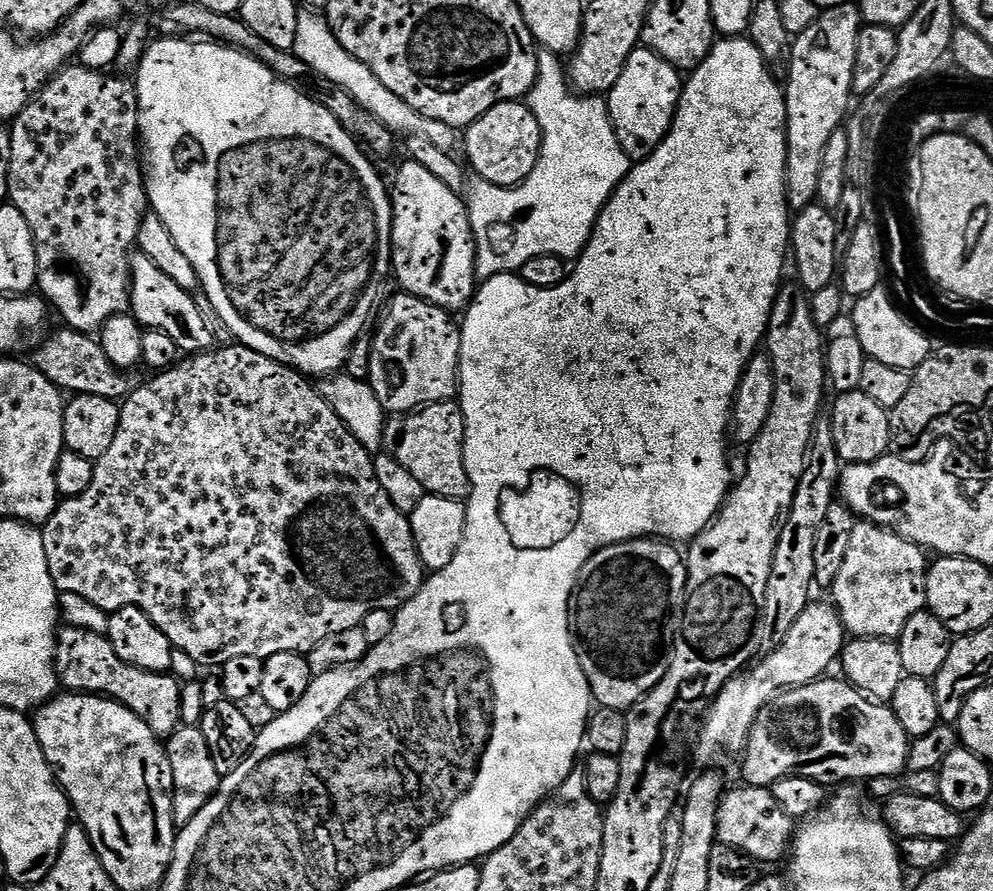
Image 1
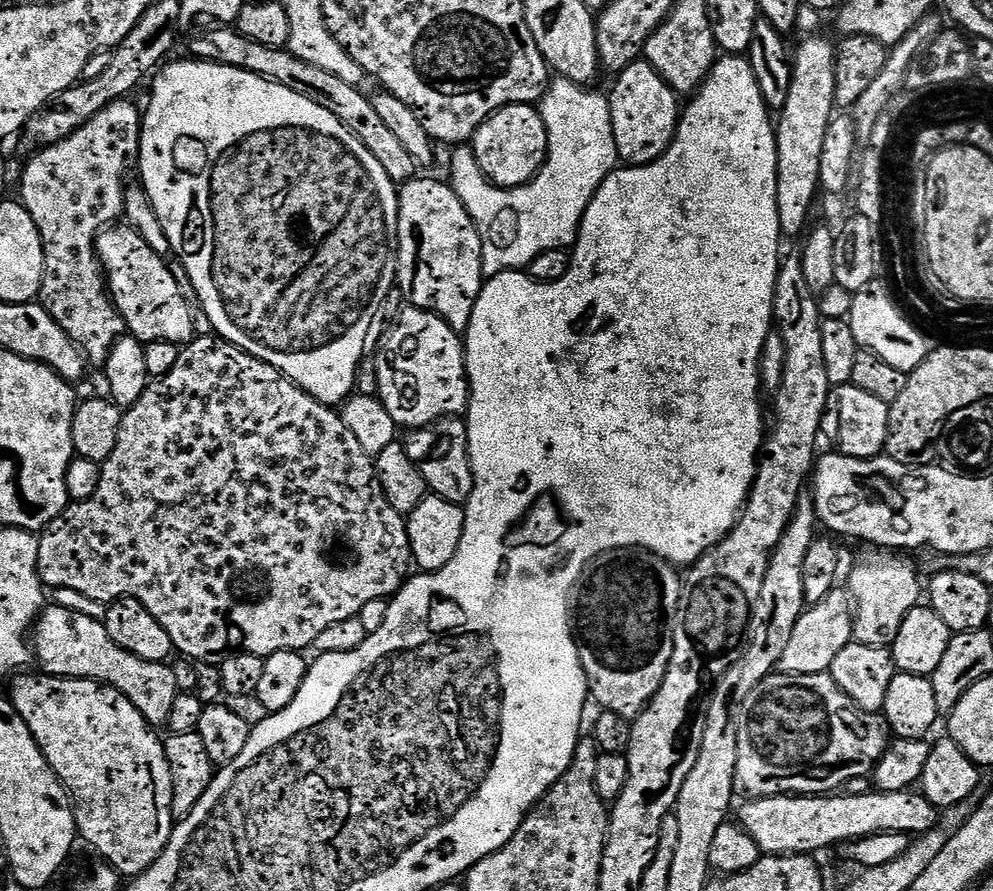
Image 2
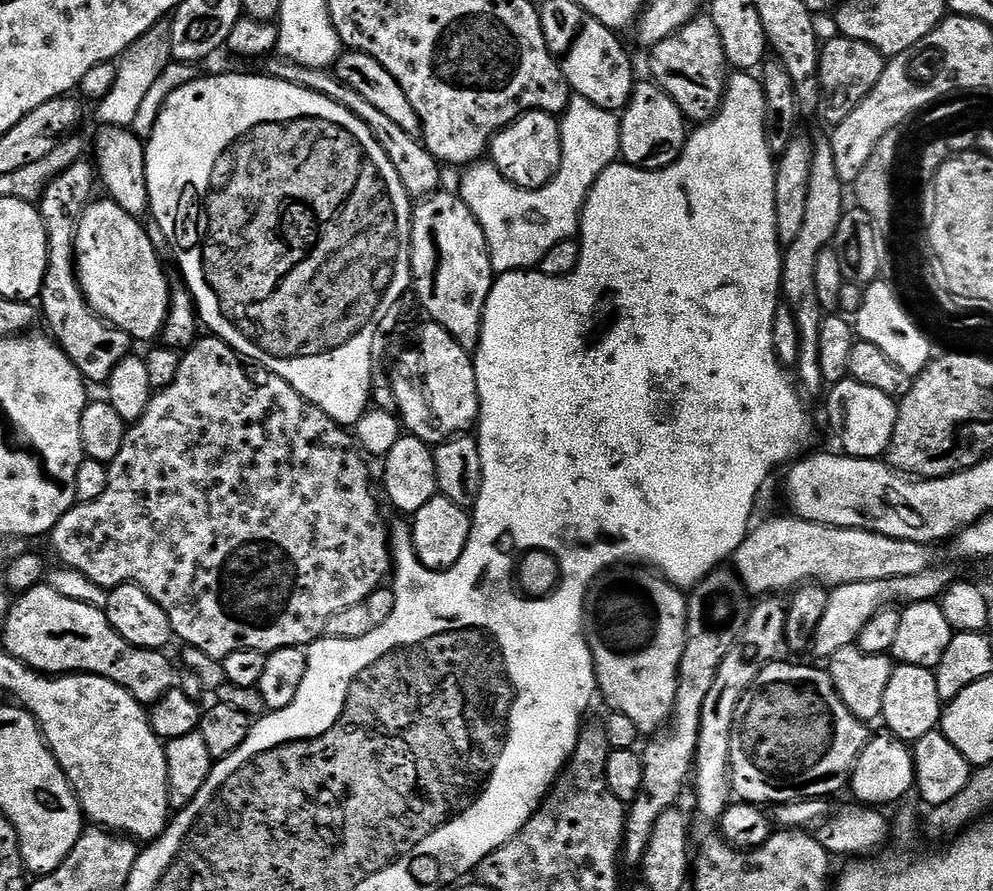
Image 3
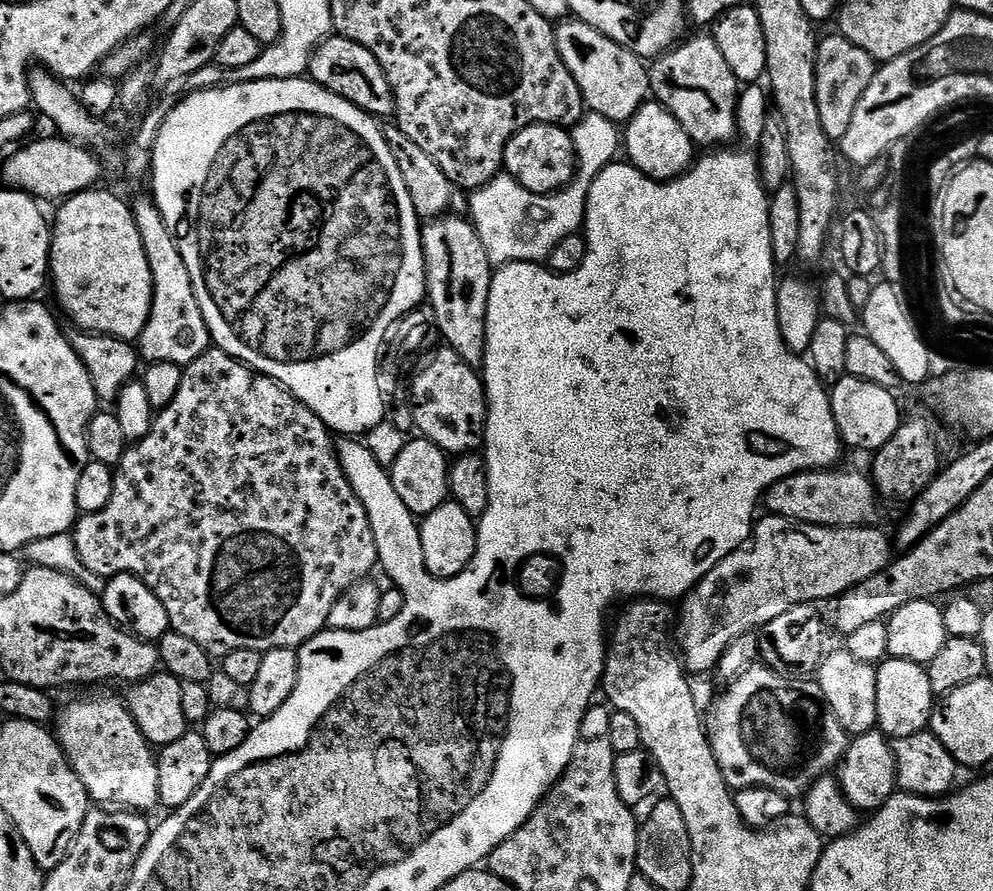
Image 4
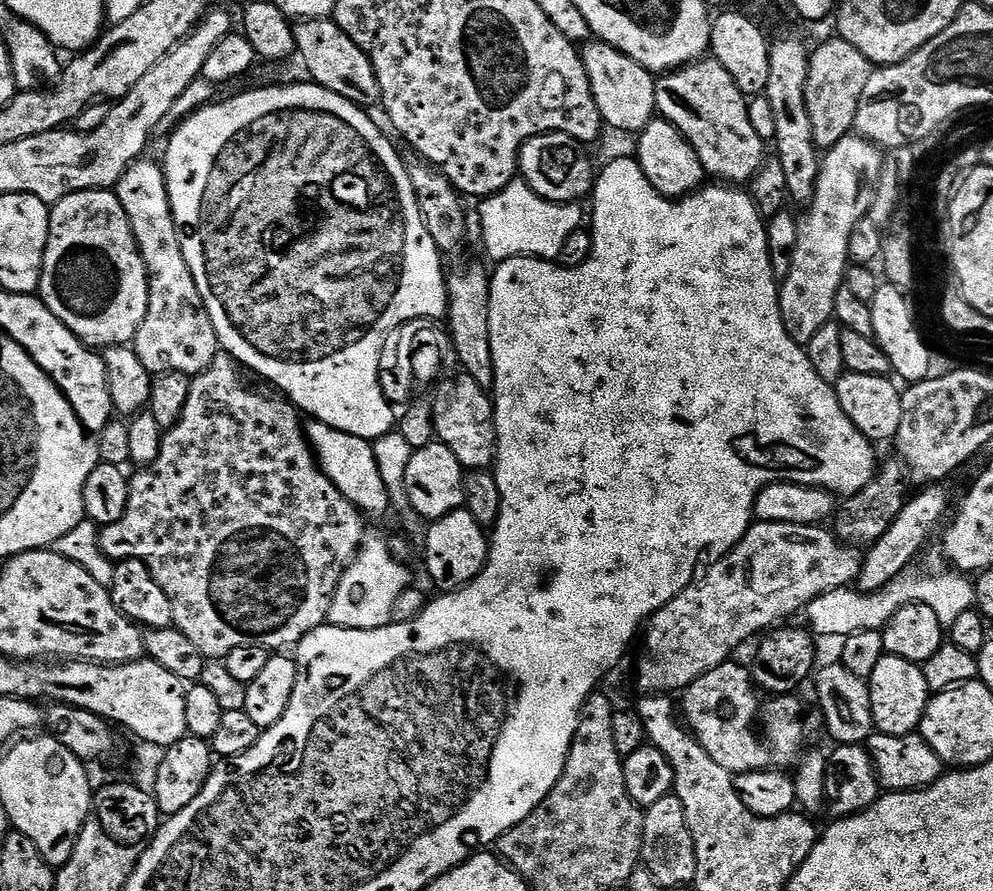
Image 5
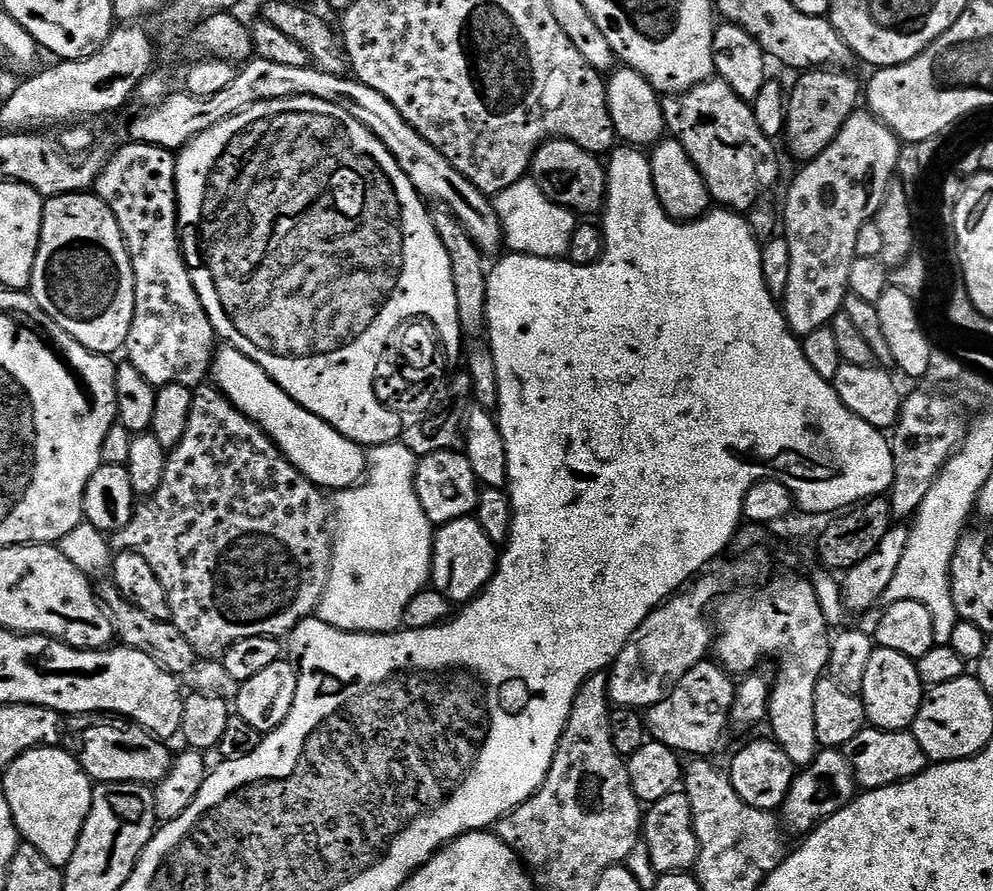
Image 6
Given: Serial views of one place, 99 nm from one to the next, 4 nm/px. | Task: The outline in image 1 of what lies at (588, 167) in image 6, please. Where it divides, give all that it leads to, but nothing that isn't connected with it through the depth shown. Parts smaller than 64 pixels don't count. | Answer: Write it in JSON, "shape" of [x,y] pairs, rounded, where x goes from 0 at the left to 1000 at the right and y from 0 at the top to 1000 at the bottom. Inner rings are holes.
{"shape":[[[511,112],[485,128],[465,153],[465,171],[471,174],[470,183],[475,183],[474,192],[482,201],[501,207],[503,211],[519,211],[538,191],[544,176],[544,165],[548,149],[542,141],[542,132],[531,116]]]}

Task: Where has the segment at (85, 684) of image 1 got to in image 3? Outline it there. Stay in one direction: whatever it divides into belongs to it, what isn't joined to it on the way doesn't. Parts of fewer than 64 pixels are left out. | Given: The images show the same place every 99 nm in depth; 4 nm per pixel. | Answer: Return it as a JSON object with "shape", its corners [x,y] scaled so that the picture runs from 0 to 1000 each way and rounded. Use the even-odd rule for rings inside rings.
{"shape":[[[47,653],[34,657],[11,675],[2,705],[2,725],[36,754],[50,759],[102,759],[123,770],[146,792],[157,790],[179,763],[178,751],[173,751],[164,731],[136,727],[113,706],[109,690],[102,684],[87,676],[75,676],[75,671],[62,671]]]}

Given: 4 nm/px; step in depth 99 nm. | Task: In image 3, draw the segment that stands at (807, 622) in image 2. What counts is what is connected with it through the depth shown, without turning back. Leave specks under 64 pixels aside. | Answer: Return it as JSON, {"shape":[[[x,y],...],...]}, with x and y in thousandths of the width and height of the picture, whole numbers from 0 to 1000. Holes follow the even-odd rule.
{"shape":[[[944,635],[933,639],[928,644],[916,644],[914,649],[881,651],[880,653],[860,653],[859,655],[849,655],[848,658],[837,661],[834,666],[831,688],[828,689],[828,696],[824,699],[824,705],[817,718],[817,731],[822,731],[824,735],[830,736],[829,738],[836,738],[840,734],[844,734],[844,730],[859,726],[865,719],[872,698],[876,698],[876,694],[880,689],[887,687],[890,682],[923,678],[930,673],[943,673],[957,654],[957,648],[949,639],[950,636]]]}

